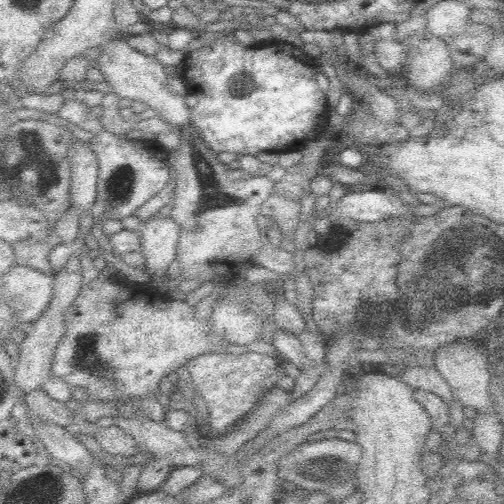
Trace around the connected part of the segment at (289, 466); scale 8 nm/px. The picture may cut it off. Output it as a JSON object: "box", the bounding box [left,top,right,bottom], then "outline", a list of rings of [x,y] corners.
{"box":[277,437,361,500],"outline":[[[339,437],[305,442],[292,452],[277,460],[277,476],[285,487],[298,486],[308,491],[324,491],[334,496],[334,500],[344,500],[357,491],[356,469],[361,457],[361,446],[354,441]]]}

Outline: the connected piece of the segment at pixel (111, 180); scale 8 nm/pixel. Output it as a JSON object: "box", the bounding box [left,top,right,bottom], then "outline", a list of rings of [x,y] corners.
{"box":[89,134,171,220],"outline":[[[111,134],[99,135],[93,138],[89,144],[99,163],[97,204],[104,208],[105,212],[111,212],[113,218],[118,217],[122,220],[124,217],[134,214],[137,208],[164,189],[170,180],[168,162],[171,153],[161,147],[155,139],[128,140],[128,136]]]}

